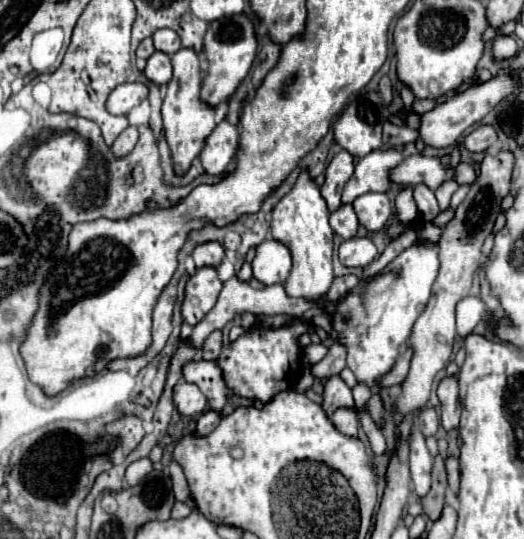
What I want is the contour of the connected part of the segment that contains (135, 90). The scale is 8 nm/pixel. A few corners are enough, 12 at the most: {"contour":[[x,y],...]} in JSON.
{"contour":[[122,83],[108,95],[112,115],[128,115],[148,97],[144,83]]}

